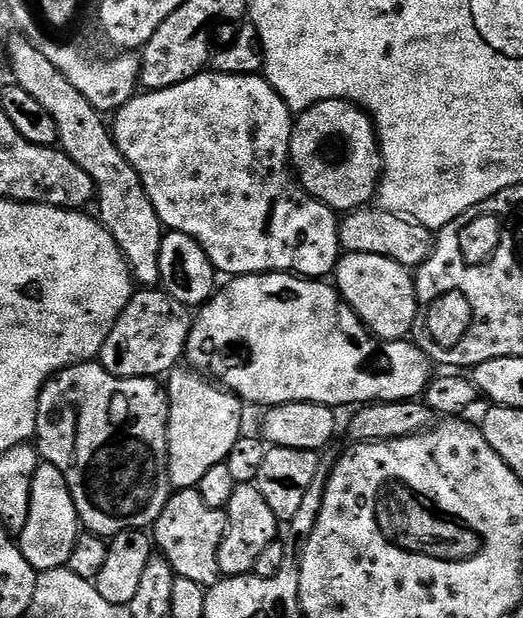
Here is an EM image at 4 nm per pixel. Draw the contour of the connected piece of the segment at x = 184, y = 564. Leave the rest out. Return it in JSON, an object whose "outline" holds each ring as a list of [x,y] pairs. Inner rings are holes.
{"outline":[[[193,487],[174,491],[168,505],[164,505],[164,513],[160,513],[152,528],[153,546],[157,554],[166,559],[175,576],[196,581],[196,585],[207,589],[223,578],[218,554],[225,536],[225,510],[217,511],[209,507],[204,497],[200,497],[200,493]]]}

